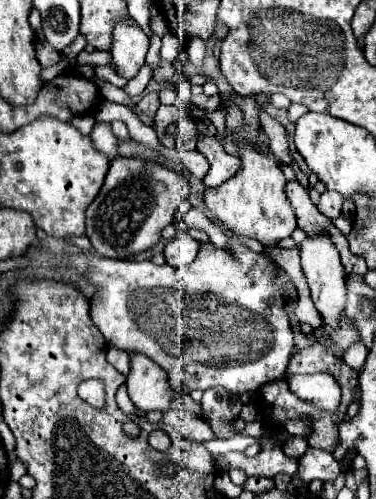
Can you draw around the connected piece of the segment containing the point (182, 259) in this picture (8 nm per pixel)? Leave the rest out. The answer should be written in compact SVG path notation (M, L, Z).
M179 232L167 246L165 246L165 260L171 264L171 266L177 266L177 268L185 268L189 266L195 256L199 252L199 242L195 238L191 238L187 232Z

